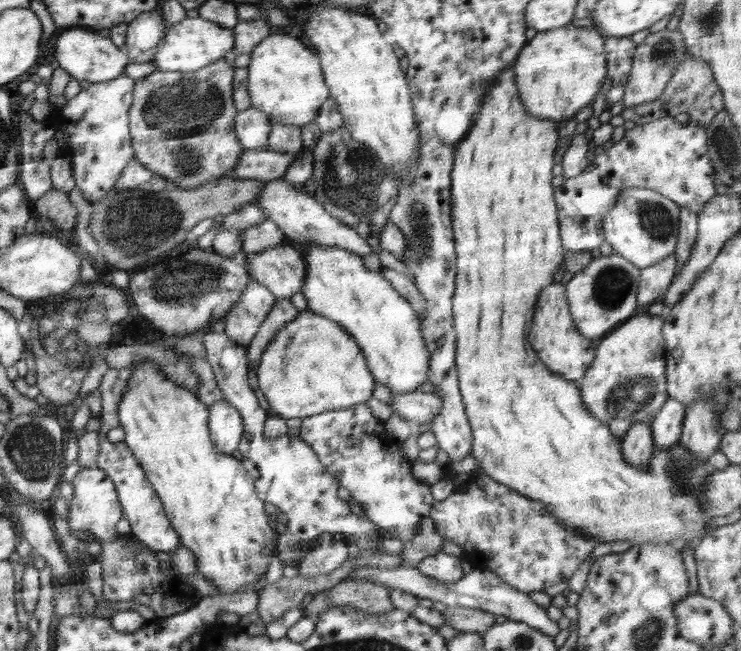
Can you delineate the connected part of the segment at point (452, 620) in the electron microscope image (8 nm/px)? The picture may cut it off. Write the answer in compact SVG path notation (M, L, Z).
M447 606L443 613L444 622L464 632L483 633L496 624L496 615L475 608Z

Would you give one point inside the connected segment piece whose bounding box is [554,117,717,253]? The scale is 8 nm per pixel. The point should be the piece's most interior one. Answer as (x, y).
(671, 158)

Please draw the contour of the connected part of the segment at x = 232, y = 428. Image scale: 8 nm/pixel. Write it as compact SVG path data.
M223 399L209 406L208 430L214 447L225 455L238 450L244 431L242 415Z

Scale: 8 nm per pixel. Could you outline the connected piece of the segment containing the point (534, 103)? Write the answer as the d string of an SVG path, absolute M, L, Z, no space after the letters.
M568 24L557 29L538 31L524 44L515 61L514 81L520 99L530 115L560 121L570 119L591 104L606 80L605 38L593 27Z

